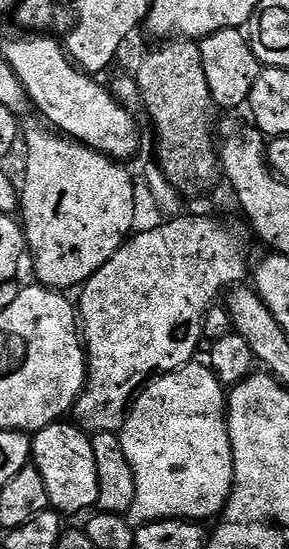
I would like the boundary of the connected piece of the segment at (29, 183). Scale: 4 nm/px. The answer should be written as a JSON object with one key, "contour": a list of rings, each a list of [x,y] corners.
{"contour":[[[35,136],[31,140],[31,145],[27,148],[27,181],[21,184],[21,223],[25,233],[25,244],[29,249],[29,256],[35,259],[35,276],[40,285],[44,288],[54,288],[56,290],[68,290],[76,284],[82,286],[94,272],[101,270],[105,262],[109,262],[118,248],[123,245],[124,240],[132,235],[135,224],[135,184],[131,181],[131,176],[126,172],[122,163],[116,162],[112,157],[103,155],[102,152],[95,151],[94,148],[86,146],[73,146],[72,141],[67,138],[54,140],[51,136]]]}

